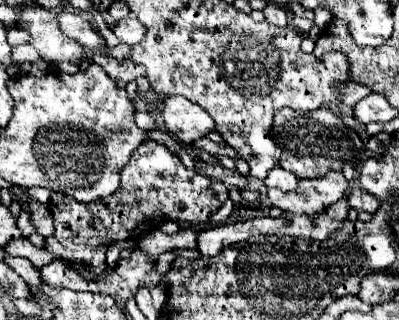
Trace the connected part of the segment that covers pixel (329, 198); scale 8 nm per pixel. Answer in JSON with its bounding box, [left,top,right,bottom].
[269,172,349,214]

